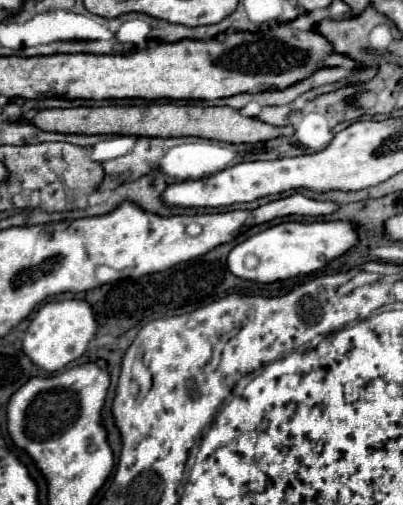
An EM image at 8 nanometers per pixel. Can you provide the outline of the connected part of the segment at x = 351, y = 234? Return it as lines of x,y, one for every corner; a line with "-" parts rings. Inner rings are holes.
287,221
273,225
243,243
235,245
227,257
227,269
245,281
257,281
257,283
273,283
273,281
285,281
293,279
297,275
309,275
319,269
323,269
329,261
341,257
345,251
349,251
357,243
355,227
347,221
335,223
335,221
315,221
315,223
297,223

